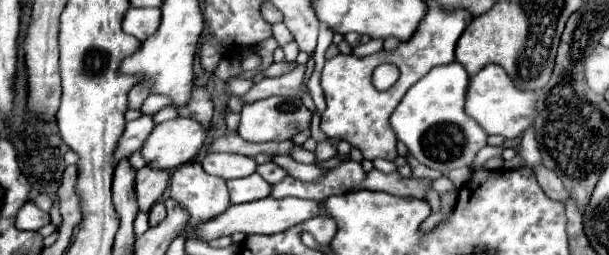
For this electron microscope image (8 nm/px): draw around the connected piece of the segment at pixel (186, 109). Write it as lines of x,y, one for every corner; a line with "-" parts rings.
194,84
194,86
192,86
192,94
198,94
198,98
188,100
188,104
184,104
184,106
172,104
172,108
176,108
176,112
178,112
180,116
194,118
194,120
202,122
204,126
212,124
212,114
214,114
212,94
208,92
206,86
200,86
200,84

